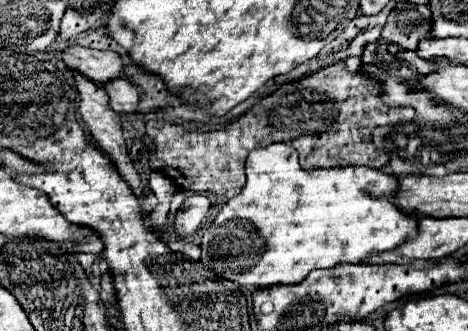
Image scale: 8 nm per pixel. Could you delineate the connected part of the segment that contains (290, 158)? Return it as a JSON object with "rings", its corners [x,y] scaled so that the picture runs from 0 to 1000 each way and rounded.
{"rings":[[[571,438],[571,444],[558,444],[558,450],[541,450],[528,474],[528,492],[524,492],[524,523],[528,523],[528,553],[524,553],[524,571],[489,601],[476,631],[468,637],[464,662],[455,668],[455,680],[434,704],[434,728],[429,728],[429,795],[438,807],[447,807],[459,831],[476,837],[476,843],[489,843],[489,849],[502,849],[511,861],[524,861],[524,867],[536,867],[536,861],[549,861],[549,867],[579,867],[579,861],[618,861],[618,855],[639,855],[656,837],[660,819],[669,813],[699,813],[699,807],[716,807],[716,801],[729,801],[729,795],[771,795],[780,789],[784,776],[793,776],[797,764],[818,764],[818,758],[831,758],[831,752],[844,752],[848,740],[882,722],[895,698],[895,662],[891,650],[882,644],[865,644],[857,637],[840,601],[848,595],[848,577],[853,577],[853,547],[848,535],[814,517],[814,511],[793,511],[793,505],[707,505],[707,511],[669,511],[669,517],[652,517],[639,505],[639,486],[635,486],[635,462],[622,456],[618,438]]]}

